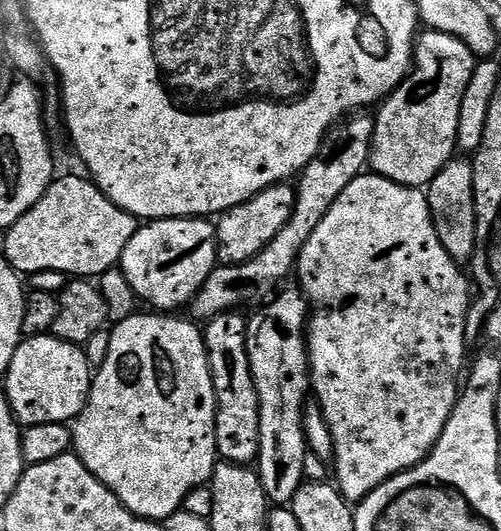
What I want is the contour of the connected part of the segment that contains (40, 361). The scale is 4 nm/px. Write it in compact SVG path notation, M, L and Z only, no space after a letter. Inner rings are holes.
M37 333L31 339L33 340L29 339L22 346L21 354L16 360L17 379L33 390L37 407L45 414L42 416L46 420L68 424L82 414L80 411L89 403L89 394L95 391L93 363L89 360L88 353L81 348L84 346L80 342L70 341L53 333Z

